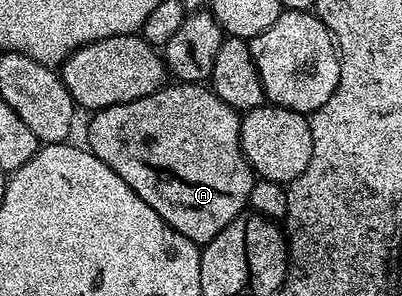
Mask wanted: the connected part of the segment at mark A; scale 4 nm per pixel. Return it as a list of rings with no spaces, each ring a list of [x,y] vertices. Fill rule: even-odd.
[[[180,81],[172,85],[163,86],[147,97],[139,97],[139,101],[111,105],[96,112],[90,118],[93,120],[89,123],[87,147],[99,161],[119,173],[119,177],[123,177],[123,181],[127,181],[171,229],[183,233],[192,243],[204,245],[246,210],[255,172],[241,148],[242,116],[208,86]]]

